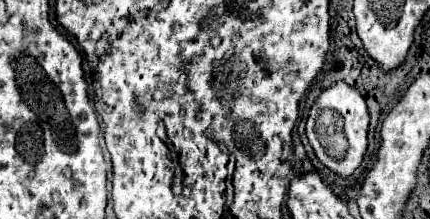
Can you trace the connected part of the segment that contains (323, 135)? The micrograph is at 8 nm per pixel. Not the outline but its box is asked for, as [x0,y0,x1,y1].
[306,82,368,178]

